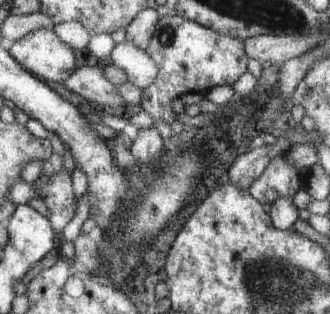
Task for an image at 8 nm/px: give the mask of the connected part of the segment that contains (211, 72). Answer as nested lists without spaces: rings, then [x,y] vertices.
[[[180,16],[160,18],[146,52],[156,63],[158,75],[150,87],[142,90],[140,107],[150,117],[167,122],[172,127],[173,134],[186,128],[172,111],[174,98],[180,98],[186,93],[199,93],[204,96],[212,87],[236,83],[247,72],[249,60],[244,41],[240,38],[228,37]]]

